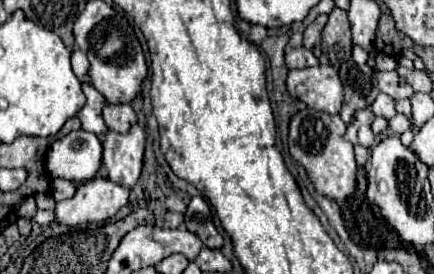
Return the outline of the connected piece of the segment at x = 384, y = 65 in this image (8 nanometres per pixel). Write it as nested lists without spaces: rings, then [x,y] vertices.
[[[379,53],[375,57],[376,67],[379,71],[392,71],[397,67],[397,62],[395,57],[391,55],[385,55],[384,53]]]

